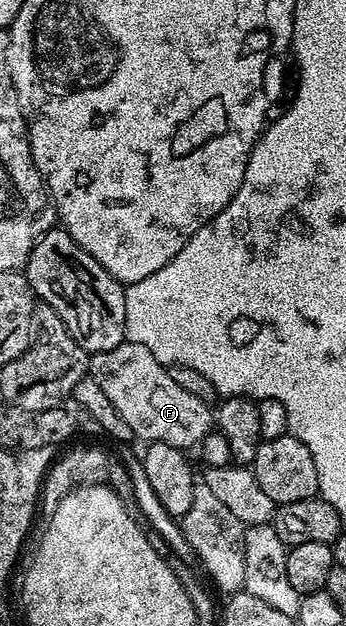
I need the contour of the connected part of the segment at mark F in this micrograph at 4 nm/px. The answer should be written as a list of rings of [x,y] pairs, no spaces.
[[[124,343],[94,354],[89,361],[89,373],[101,391],[109,395],[109,403],[113,403],[117,415],[129,423],[132,434],[143,443],[160,441],[187,451],[190,445],[198,446],[203,437],[212,432],[212,406],[177,387],[168,366],[161,364],[143,345]]]

